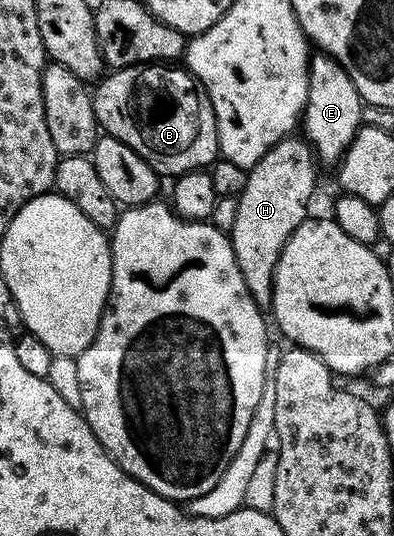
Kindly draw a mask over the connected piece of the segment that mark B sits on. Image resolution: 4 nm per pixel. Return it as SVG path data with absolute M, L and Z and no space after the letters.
M139 65L137 67L119 67L111 70L105 77L97 80L96 86L92 91L92 98L94 101L94 112L96 113L96 121L98 122L99 128L105 134L116 137L116 141L124 141L128 145L128 149L132 149L146 164L153 170L157 171L159 176L166 177L177 177L188 173L189 171L200 171L209 168L210 162L215 158L219 158L219 147L217 139L217 119L216 113L213 111L212 101L203 91L202 85L196 80L194 75L190 71L183 69L178 65Z

